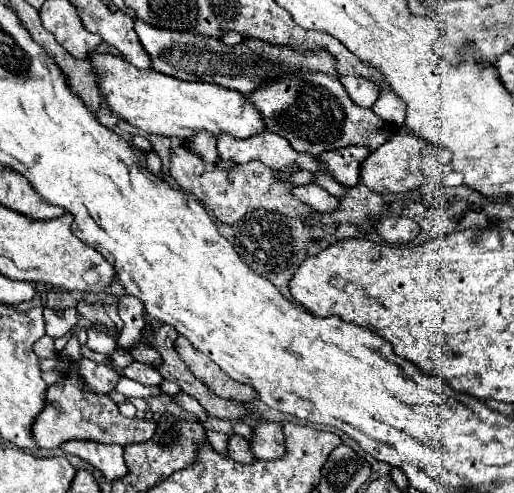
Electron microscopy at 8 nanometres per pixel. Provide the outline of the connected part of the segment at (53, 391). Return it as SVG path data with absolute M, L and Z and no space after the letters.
M62 359L54 371L60 375L60 381L58 385L48 387L44 409L38 413L32 425L32 437L38 447L56 449L64 441L70 441L70 439L90 439L90 441L116 443L116 445L126 447L132 443L148 441L154 435L156 423L148 419L138 419L138 417L126 419L120 415L118 405L114 403L110 395L88 393L84 379L78 375L74 361Z

